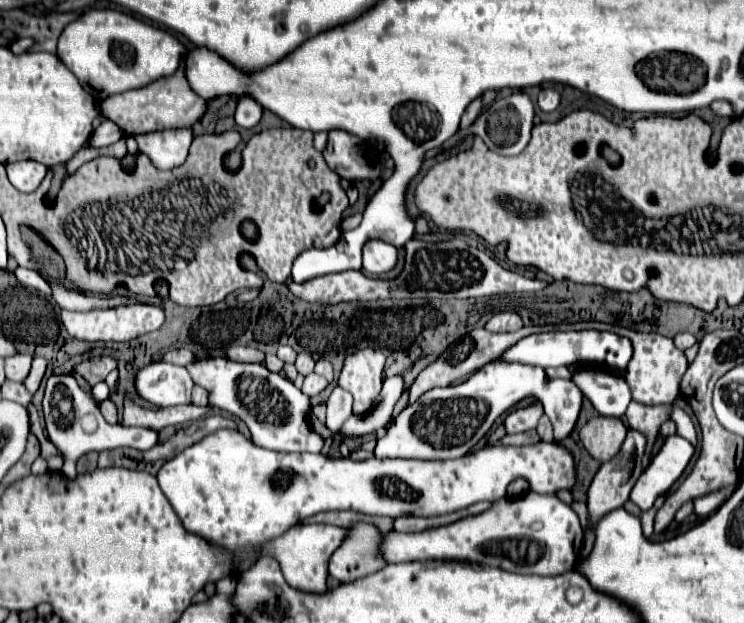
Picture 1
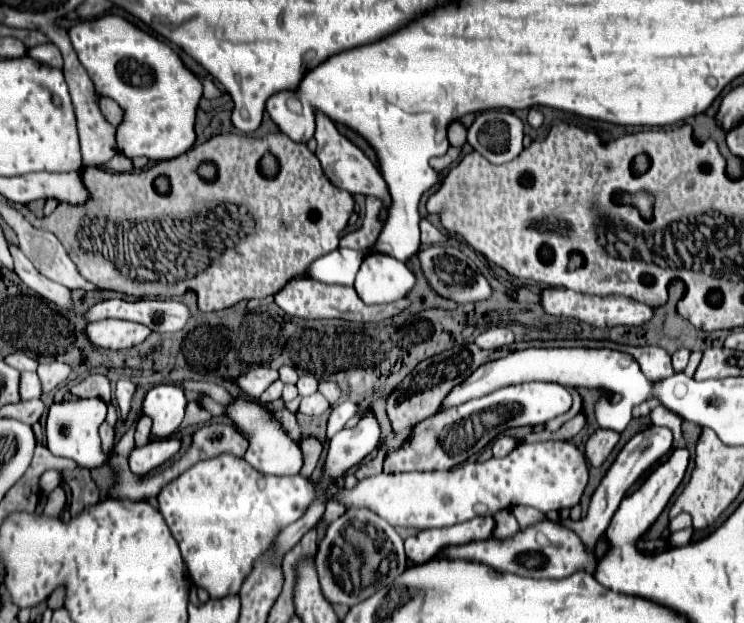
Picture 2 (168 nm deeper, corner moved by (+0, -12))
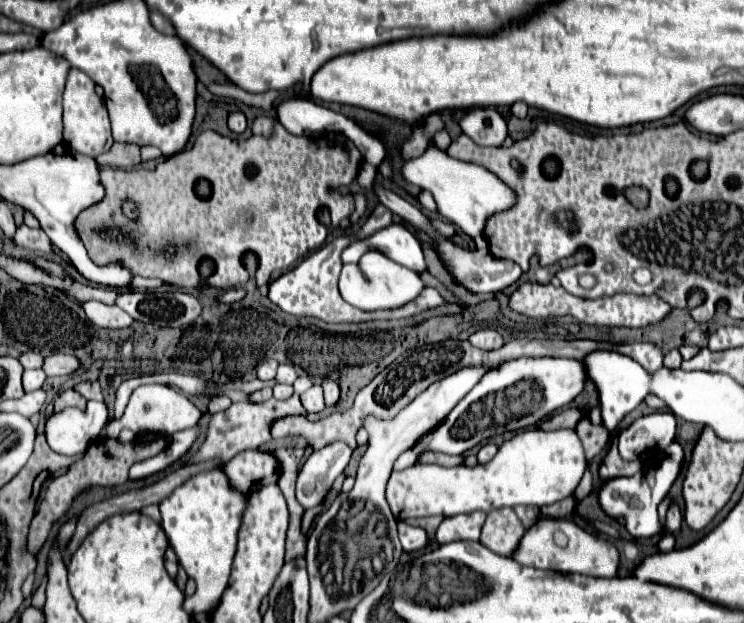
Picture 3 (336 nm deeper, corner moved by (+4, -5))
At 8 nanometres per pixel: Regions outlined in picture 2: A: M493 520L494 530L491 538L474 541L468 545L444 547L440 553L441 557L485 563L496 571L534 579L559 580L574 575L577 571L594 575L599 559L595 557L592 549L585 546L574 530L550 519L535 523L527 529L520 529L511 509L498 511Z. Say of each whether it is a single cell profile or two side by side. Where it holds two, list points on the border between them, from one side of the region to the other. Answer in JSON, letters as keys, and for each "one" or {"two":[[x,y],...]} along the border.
{"A":{"two":[[520,529],[509,538],[500,539],[491,536]]}}

